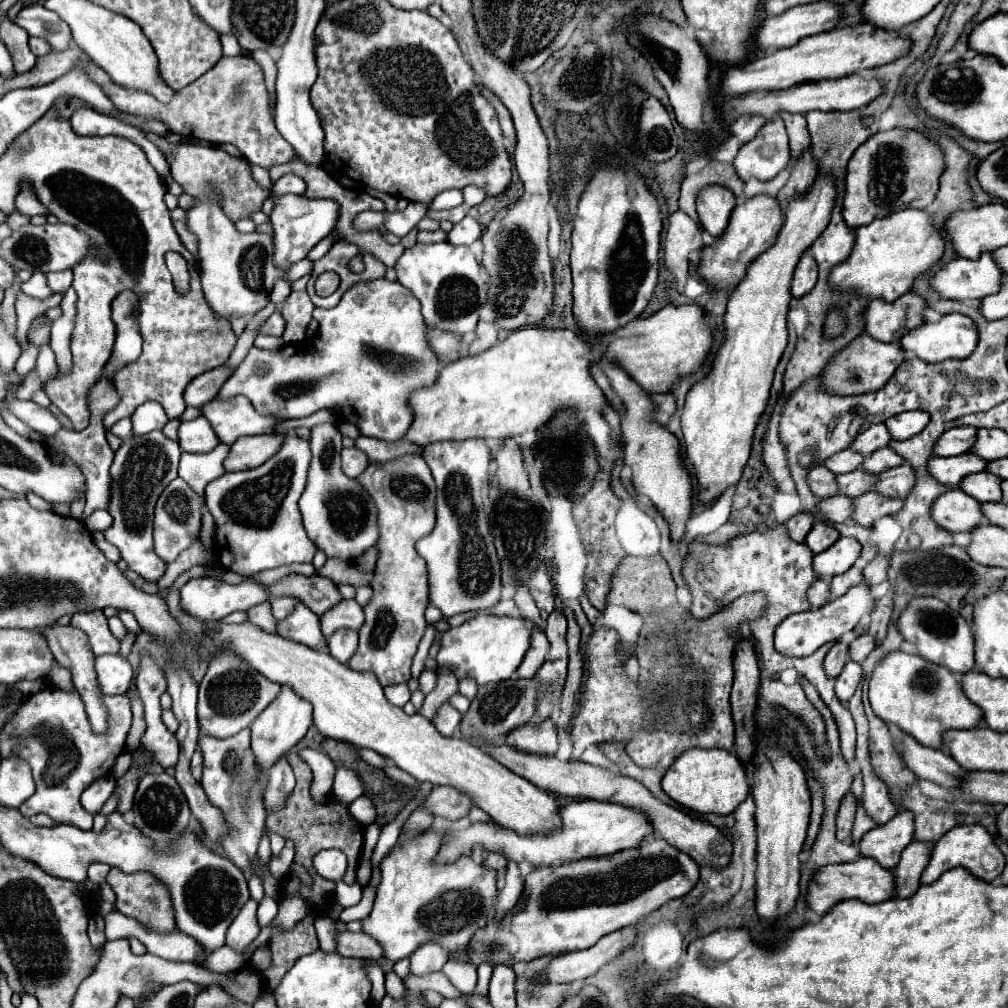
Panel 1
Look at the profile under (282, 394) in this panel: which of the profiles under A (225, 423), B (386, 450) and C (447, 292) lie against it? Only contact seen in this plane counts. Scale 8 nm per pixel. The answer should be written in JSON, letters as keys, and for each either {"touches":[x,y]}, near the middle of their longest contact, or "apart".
{"A":{"touches":[252,405]},"B":{"touches":[380,438]},"C":{"touches":[416,298]}}

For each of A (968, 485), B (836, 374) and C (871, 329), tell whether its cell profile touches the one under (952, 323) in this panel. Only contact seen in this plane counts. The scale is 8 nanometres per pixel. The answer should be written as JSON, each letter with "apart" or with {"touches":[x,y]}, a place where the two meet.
{"A":"apart","B":{"touches":[902,349]},"C":{"touches":[911,330]}}

